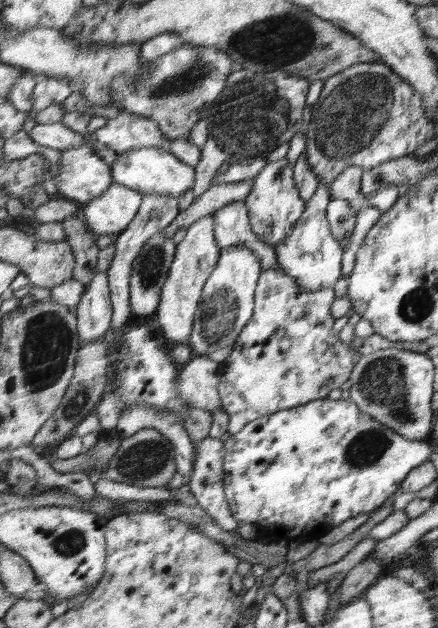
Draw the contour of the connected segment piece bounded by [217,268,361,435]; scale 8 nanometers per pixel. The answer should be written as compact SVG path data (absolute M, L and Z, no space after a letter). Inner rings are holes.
M265 268L260 273L254 296L254 314L242 329L241 336L234 345L233 351L220 364L220 377L217 391L221 408L229 414L228 434L236 434L241 428L263 416L273 415L292 407L328 396L334 388L340 388L349 380L354 365L361 357L349 345L342 342L336 334L332 334L334 317L332 306L333 288L323 288L318 292L308 292L297 280L280 268Z

